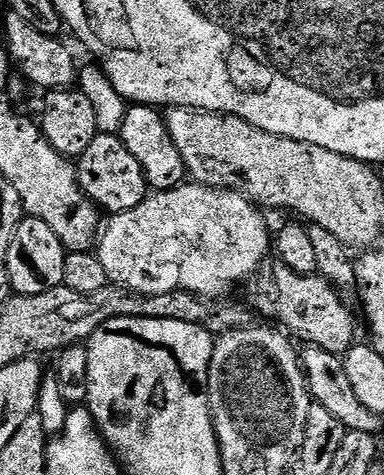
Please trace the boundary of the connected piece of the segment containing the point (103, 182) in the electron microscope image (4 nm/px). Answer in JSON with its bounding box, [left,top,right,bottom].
[76,132,151,215]

